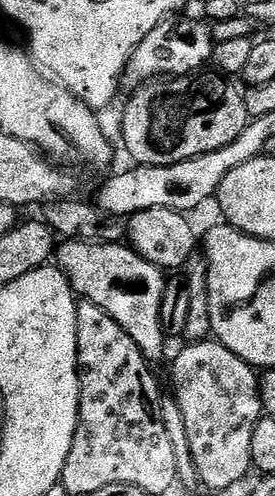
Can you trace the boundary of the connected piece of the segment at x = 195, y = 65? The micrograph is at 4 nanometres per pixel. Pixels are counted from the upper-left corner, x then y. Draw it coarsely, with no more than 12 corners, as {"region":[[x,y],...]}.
{"region":[[164,19],[135,47],[126,82],[182,77],[211,63],[211,32]]}

